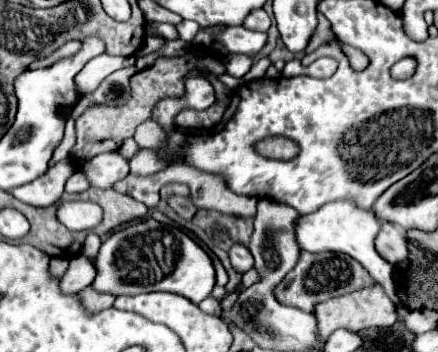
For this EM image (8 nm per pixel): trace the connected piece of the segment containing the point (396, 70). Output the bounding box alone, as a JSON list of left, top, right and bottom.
[390,57,416,79]

